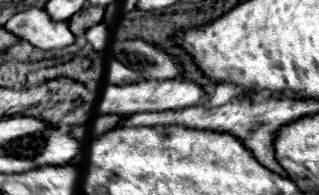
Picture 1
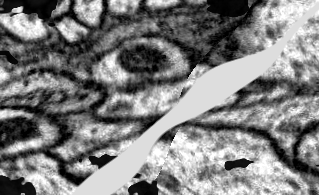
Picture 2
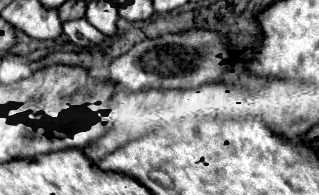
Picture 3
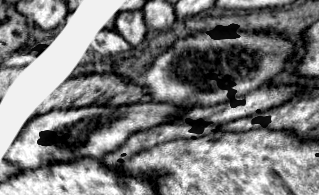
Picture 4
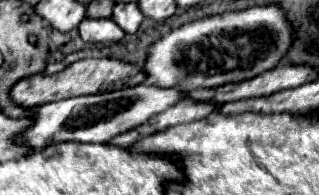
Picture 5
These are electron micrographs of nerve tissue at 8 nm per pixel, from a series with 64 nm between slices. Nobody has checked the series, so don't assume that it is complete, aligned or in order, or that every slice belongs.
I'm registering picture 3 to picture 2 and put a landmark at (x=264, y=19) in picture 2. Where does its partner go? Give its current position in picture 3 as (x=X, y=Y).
(x=252, y=28)

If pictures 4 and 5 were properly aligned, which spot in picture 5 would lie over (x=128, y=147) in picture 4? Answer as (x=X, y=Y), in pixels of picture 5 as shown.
(x=116, y=137)

